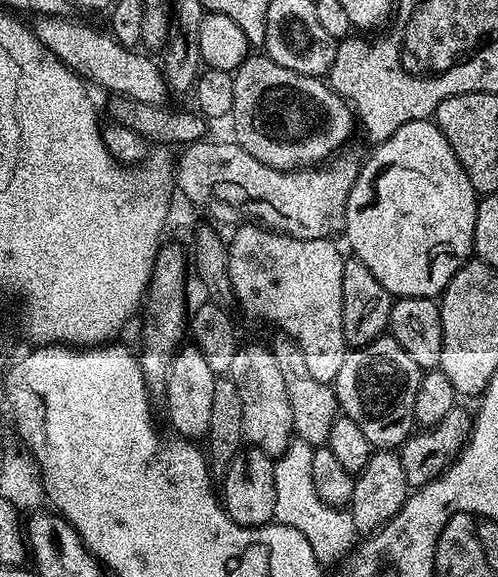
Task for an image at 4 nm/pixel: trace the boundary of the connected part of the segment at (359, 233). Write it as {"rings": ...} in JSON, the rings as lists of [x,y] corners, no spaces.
{"rings":[[[431,119],[411,120],[390,138],[375,145],[372,157],[361,163],[360,173],[356,175],[350,198],[346,202],[346,222],[343,235],[348,236],[352,247],[351,255],[361,260],[386,286],[388,293],[394,297],[426,296],[439,297],[444,287],[454,278],[456,271],[468,263],[473,255],[472,239],[474,238],[474,218],[478,193],[470,182],[462,162],[454,154],[446,134]]]}

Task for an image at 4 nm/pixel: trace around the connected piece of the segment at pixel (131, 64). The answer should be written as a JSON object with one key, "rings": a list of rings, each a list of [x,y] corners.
{"rings":[[[40,14],[35,17],[36,21],[31,21],[30,27],[32,33],[40,39],[42,46],[46,46],[48,52],[52,52],[60,59],[65,66],[76,73],[77,76],[83,78],[85,81],[97,84],[100,88],[105,88],[108,94],[112,96],[124,96],[127,99],[136,99],[138,102],[146,104],[163,105],[164,99],[170,96],[170,89],[168,81],[162,71],[161,65],[156,64],[151,60],[151,55],[145,54],[143,56],[140,52],[135,52],[135,47],[122,44],[115,36],[99,32],[96,28],[91,28],[88,24],[83,24],[80,20],[71,20],[68,14],[61,14],[59,16],[50,16],[47,14]]]}

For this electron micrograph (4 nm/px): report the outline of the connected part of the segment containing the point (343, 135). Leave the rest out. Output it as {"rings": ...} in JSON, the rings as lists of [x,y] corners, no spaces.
{"rings":[[[250,54],[242,62],[242,66],[238,66],[232,73],[232,81],[234,106],[230,123],[236,131],[234,140],[246,150],[246,154],[254,154],[258,162],[283,172],[291,172],[298,168],[319,165],[347,145],[344,143],[352,132],[352,124],[354,128],[353,109],[323,79],[286,70],[286,66],[278,66],[278,62],[274,62],[269,56]]]}

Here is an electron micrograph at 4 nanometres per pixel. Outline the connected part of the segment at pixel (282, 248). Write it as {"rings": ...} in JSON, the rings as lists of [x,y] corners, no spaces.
{"rings":[[[255,222],[241,223],[233,232],[236,233],[233,234],[232,244],[230,240],[230,247],[228,248],[228,281],[232,284],[232,295],[235,303],[237,305],[240,303],[250,315],[257,316],[258,319],[265,320],[268,324],[273,324],[276,330],[291,338],[300,347],[306,358],[306,367],[310,370],[310,374],[314,378],[318,378],[318,382],[332,384],[338,370],[342,370],[342,362],[350,351],[342,334],[342,266],[345,257],[340,256],[340,252],[335,248],[335,243],[332,240],[296,240],[292,236],[284,235],[283,232],[271,231]]]}

